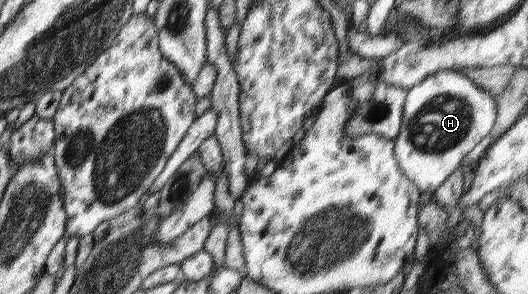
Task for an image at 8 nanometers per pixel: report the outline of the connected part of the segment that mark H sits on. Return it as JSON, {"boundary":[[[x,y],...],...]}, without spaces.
{"boundary":[[[438,70],[407,89],[393,154],[402,173],[421,192],[434,191],[460,166],[462,158],[491,133],[497,100],[459,70]]]}

